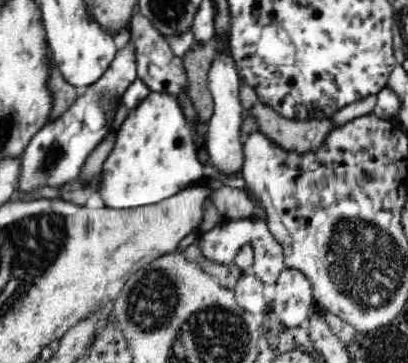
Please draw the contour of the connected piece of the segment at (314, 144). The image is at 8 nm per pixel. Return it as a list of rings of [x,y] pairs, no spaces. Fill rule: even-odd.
[[[258,105],[244,112],[255,121],[257,132],[285,152],[311,153],[321,149],[340,126],[329,120],[293,120],[281,117],[269,106]]]

